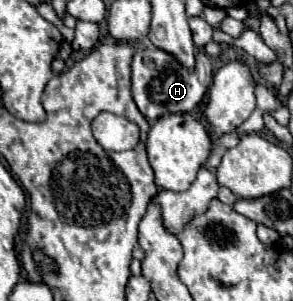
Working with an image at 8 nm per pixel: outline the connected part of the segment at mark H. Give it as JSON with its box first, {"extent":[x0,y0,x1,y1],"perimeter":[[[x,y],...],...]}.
{"extent":[132,49,212,121],"perimeter":[[[138,49],[132,61],[132,97],[148,121],[164,113],[188,113],[204,97],[212,83],[212,61],[204,51],[196,51],[194,71],[188,71],[174,55],[162,49]]]}

